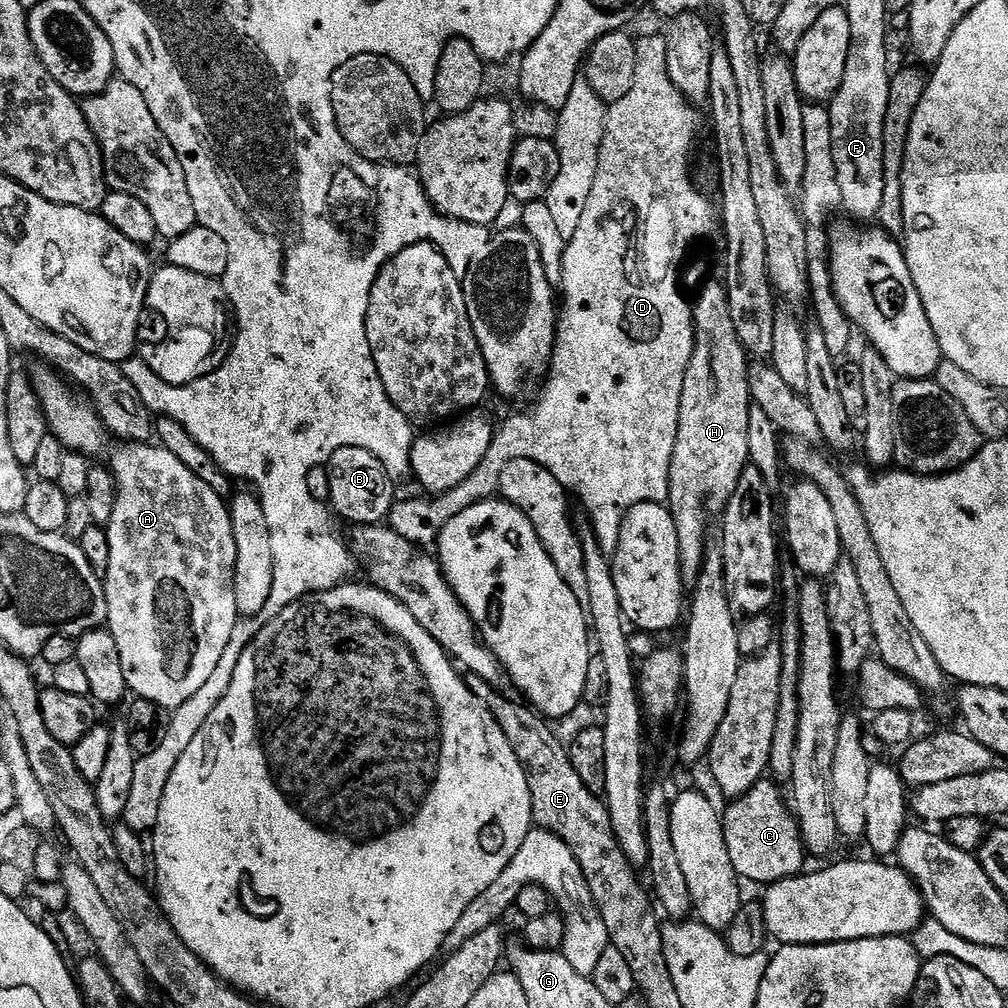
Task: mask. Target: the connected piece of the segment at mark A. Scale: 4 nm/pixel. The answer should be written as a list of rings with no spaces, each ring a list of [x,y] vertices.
[[[120,442],[112,452],[110,471],[116,479],[116,501],[114,514],[106,526],[110,546],[109,570],[104,577],[104,593],[108,607],[108,623],[106,625],[112,633],[114,642],[118,646],[118,658],[122,658],[122,674],[128,683],[128,691],[133,697],[149,700],[159,707],[175,710],[182,706],[202,685],[214,674],[219,660],[222,659],[222,650],[226,650],[226,642],[230,642],[230,633],[234,630],[238,619],[236,599],[234,598],[234,574],[236,573],[237,546],[230,526],[230,514],[225,497],[219,496],[209,484],[202,482],[194,470],[186,470],[170,450],[157,446],[152,442]]]

